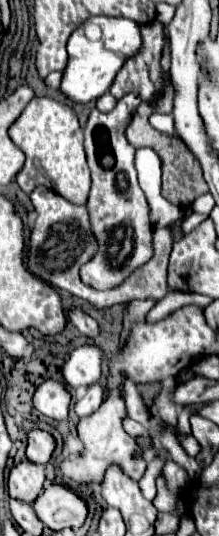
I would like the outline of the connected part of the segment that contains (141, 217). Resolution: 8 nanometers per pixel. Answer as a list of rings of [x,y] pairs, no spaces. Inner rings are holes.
[[[126,94],[110,112],[92,110],[84,128],[84,148],[88,166],[92,170],[92,188],[86,208],[90,214],[92,232],[98,242],[98,252],[80,268],[80,278],[94,290],[110,290],[114,286],[120,286],[152,256],[152,226],[148,220],[148,202],[138,184],[134,168],[136,148],[130,146],[124,138],[124,130],[130,124],[140,102],[140,94]],[[102,160],[112,160],[112,166],[102,164]]]

